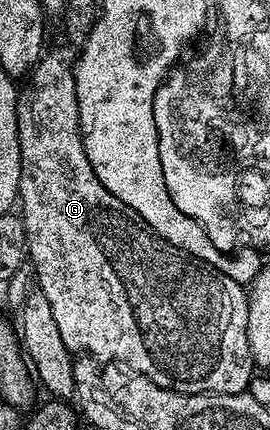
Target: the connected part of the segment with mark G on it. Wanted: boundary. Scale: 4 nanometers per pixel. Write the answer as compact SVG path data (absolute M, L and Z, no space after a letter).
M49 47L33 66L27 77L25 88L19 89L16 97L16 117L18 118L18 146L20 147L20 191L18 208L22 213L24 233L28 239L27 259L34 269L34 280L38 290L46 294L46 302L50 302L50 310L54 314L54 322L62 334L62 342L73 354L87 354L100 362L115 362L125 369L149 376L153 382L171 392L182 392L186 396L202 396L205 394L238 394L248 392L254 375L254 363L250 342L247 341L247 308L248 295L245 285L234 282L226 274L222 274L213 264L205 264L203 260L188 255L181 248L166 242L138 213L130 210L126 202L114 198L102 182L98 182L98 174L90 166L90 158L86 158L86 150L80 133L80 115L78 114L78 94L76 93L76 62L78 52L75 47Z

